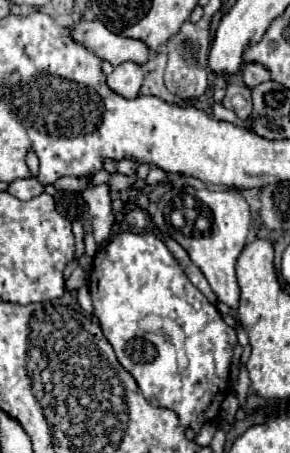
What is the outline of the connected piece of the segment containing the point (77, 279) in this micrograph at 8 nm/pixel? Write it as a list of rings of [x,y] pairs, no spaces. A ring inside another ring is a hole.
[[[77,266],[77,268],[73,270],[73,274],[71,274],[71,278],[65,282],[65,286],[67,286],[67,290],[77,290],[77,288],[81,288],[85,282],[87,282],[87,272],[85,272],[81,266]]]

